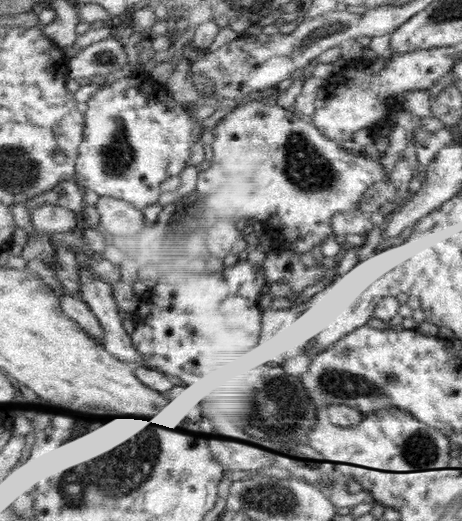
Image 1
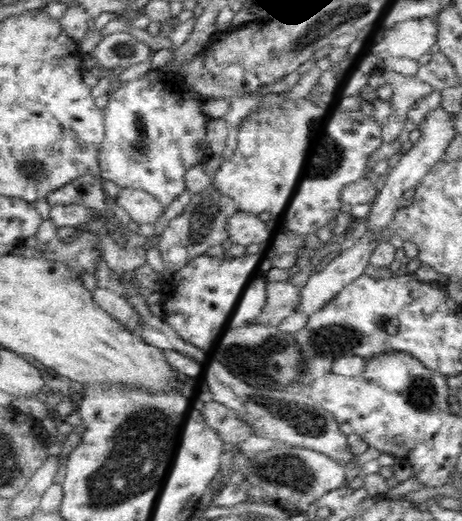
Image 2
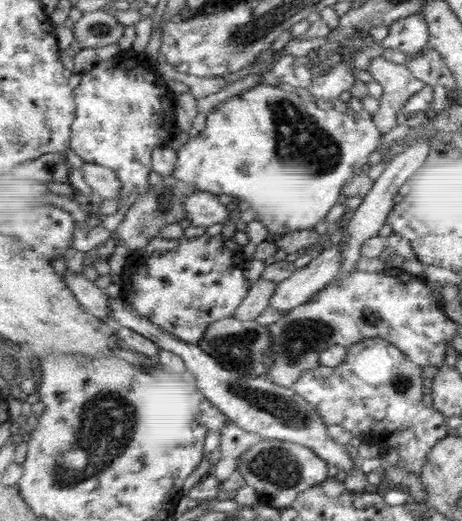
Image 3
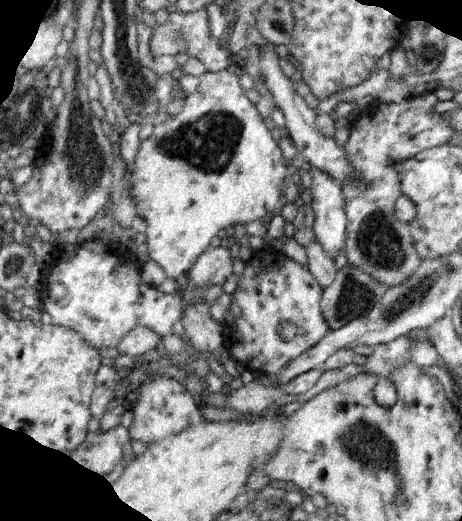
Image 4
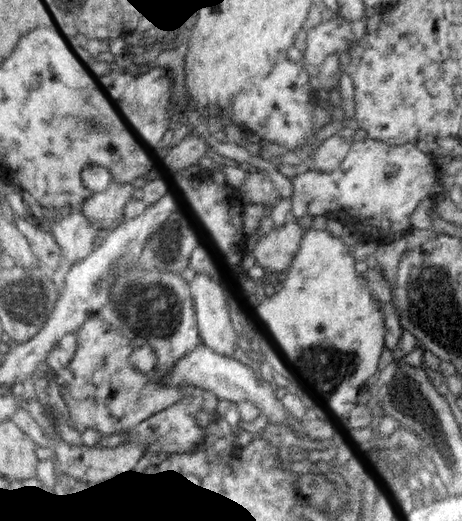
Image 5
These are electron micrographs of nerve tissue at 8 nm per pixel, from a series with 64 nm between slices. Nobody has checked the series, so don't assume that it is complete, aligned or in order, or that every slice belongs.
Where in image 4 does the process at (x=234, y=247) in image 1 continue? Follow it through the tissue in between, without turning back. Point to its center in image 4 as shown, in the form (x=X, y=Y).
(x=213, y=267)

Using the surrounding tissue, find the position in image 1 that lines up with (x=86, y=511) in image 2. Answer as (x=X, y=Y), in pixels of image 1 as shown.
(x=57, y=514)

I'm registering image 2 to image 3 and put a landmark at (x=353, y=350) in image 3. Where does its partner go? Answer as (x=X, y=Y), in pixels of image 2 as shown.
(x=371, y=358)

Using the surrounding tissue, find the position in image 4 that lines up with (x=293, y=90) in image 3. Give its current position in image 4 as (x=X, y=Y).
(x=150, y=127)

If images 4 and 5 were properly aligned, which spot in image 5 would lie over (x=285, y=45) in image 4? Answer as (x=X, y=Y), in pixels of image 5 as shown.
(x=307, y=471)

